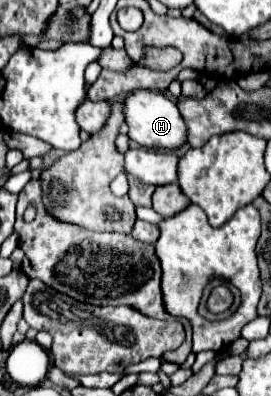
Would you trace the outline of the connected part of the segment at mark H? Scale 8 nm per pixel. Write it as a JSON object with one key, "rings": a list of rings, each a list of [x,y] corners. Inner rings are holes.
{"rings":[[[137,90],[125,100],[125,120],[129,124],[129,138],[153,150],[177,150],[187,142],[187,124],[177,104],[161,92]]]}

